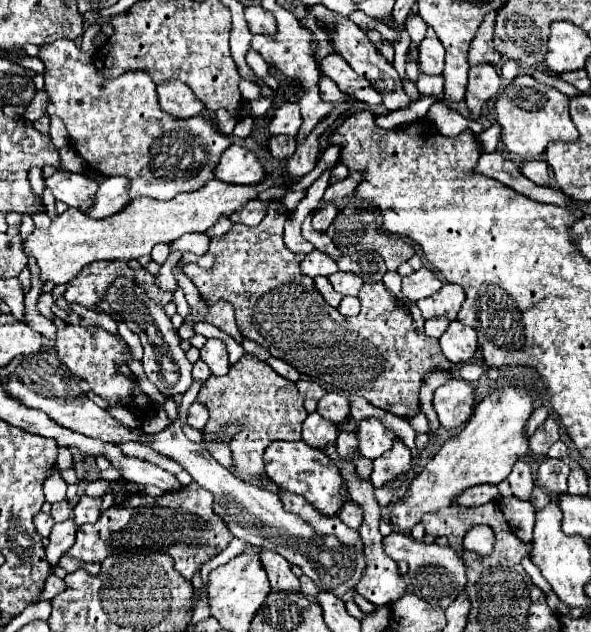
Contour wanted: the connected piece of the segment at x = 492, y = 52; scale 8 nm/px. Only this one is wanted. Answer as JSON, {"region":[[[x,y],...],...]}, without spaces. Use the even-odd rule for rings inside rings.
{"region":[[[498,9],[490,11],[480,29],[476,31],[472,43],[470,43],[470,51],[468,51],[468,63],[470,67],[474,65],[498,65],[500,63],[500,53],[494,49],[494,41],[492,41],[492,31],[494,31],[494,21],[496,21],[496,13]]]}

